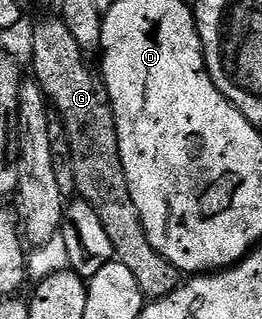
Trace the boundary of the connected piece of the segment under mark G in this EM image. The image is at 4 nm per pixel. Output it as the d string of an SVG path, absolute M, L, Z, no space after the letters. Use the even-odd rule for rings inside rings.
M62 20L46 21L35 31L32 77L42 88L57 118L64 122L64 141L65 144L70 144L68 152L74 172L74 187L77 196L88 202L92 211L96 211L96 215L100 215L100 223L104 223L104 231L108 231L108 239L112 239L114 244L115 258L136 275L144 297L150 301L159 301L162 297L169 297L172 291L176 291L184 277L176 266L168 263L164 255L160 255L160 251L156 251L156 247L152 247L152 243L148 243L148 235L142 226L140 211L136 211L136 203L132 203L132 195L128 191L128 179L124 175L124 163L120 159L116 119L110 106L106 82L96 72L95 66L94 69L90 66L90 61L91 58L80 47L80 43L76 43L72 31L68 31L68 27Z

